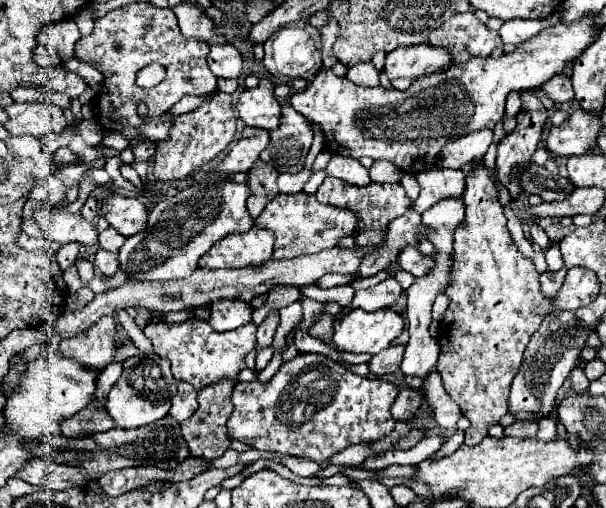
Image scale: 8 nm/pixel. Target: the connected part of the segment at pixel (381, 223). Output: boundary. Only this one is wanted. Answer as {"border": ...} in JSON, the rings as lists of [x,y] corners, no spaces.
{"border":[[[326,177],[322,181],[322,185],[316,191],[316,199],[320,203],[324,203],[324,205],[354,211],[354,215],[358,219],[356,249],[384,243],[388,223],[394,221],[396,217],[404,215],[412,207],[412,201],[408,199],[408,195],[406,195],[406,191],[404,191],[404,187],[400,183],[392,183],[392,185],[390,183],[370,183],[366,187],[354,187],[354,185],[348,185],[344,181],[340,181],[340,179],[334,179],[334,177]]]}

